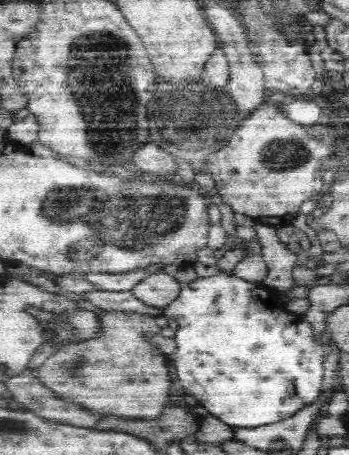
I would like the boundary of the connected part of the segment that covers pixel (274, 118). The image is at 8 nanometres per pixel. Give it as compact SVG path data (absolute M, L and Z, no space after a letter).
M264 104L241 122L221 149L209 153L204 160L211 168L217 191L235 212L247 214L260 222L274 222L287 215L295 216L302 202L316 199L323 185L320 164L332 152L329 140L310 136L304 125L288 120L276 105Z

